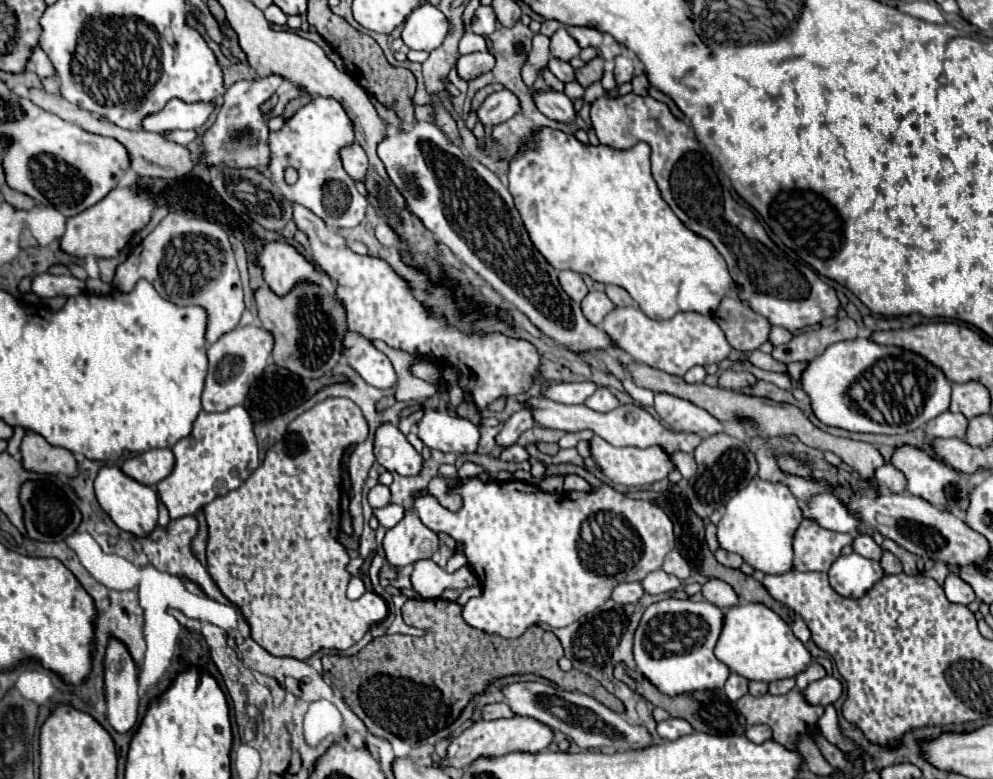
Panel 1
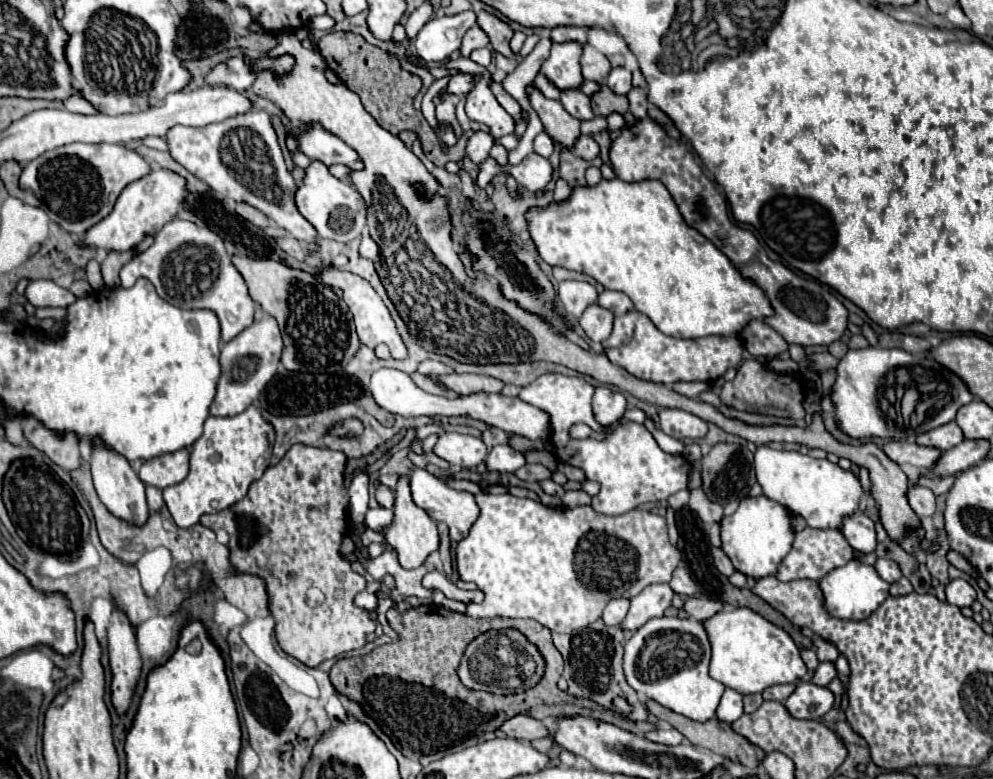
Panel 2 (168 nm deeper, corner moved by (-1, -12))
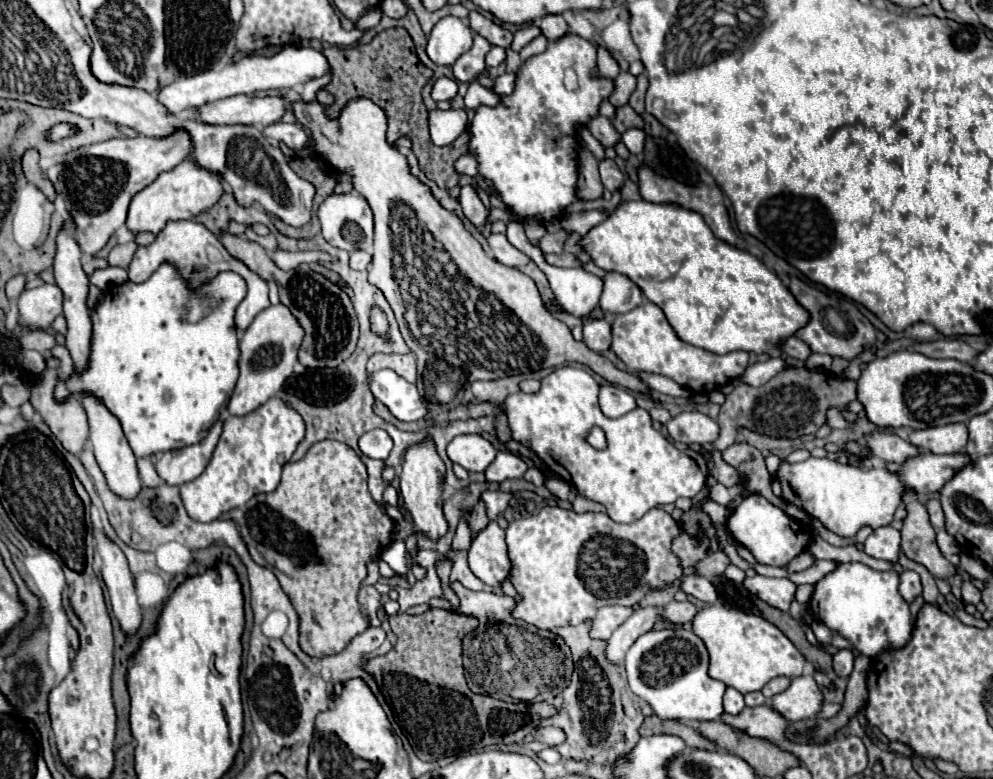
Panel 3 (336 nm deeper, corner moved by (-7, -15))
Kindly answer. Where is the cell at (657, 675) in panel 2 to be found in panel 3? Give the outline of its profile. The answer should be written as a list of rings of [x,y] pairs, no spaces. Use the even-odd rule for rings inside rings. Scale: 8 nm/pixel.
[[[664,628],[646,632],[626,654],[626,672],[630,690],[646,700],[654,714],[664,720],[706,722],[722,716],[722,696],[726,686],[708,676],[708,650],[704,642],[684,628]]]

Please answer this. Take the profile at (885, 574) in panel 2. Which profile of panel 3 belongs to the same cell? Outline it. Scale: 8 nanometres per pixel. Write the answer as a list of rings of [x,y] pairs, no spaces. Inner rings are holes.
[[[904,570],[900,574],[900,594],[904,596],[904,600],[910,604],[914,602],[914,598],[918,598],[922,594],[922,582],[920,576],[912,570]]]

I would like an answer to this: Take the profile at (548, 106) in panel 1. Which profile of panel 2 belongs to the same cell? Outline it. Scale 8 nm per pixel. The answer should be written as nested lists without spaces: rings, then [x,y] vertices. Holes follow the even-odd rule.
[[[580,133],[580,137],[576,139],[576,143],[574,143],[572,151],[574,151],[574,155],[580,155],[580,157],[582,157],[582,159],[586,159],[586,161],[594,159],[594,157],[600,153],[598,143],[596,143],[590,135],[584,135],[584,133]]]

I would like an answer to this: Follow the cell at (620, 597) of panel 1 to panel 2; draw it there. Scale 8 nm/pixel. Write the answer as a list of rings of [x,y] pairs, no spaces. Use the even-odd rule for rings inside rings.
[[[614,599],[614,601],[610,601],[606,605],[602,619],[606,621],[606,625],[620,625],[624,621],[628,609],[630,609],[630,601],[628,599]]]

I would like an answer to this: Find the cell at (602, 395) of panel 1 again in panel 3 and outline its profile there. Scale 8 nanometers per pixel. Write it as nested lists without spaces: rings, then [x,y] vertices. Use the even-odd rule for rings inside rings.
[[[614,384],[600,386],[598,400],[600,400],[600,408],[602,408],[604,416],[608,416],[608,418],[620,418],[636,408],[634,394],[628,392],[626,388],[614,386]]]

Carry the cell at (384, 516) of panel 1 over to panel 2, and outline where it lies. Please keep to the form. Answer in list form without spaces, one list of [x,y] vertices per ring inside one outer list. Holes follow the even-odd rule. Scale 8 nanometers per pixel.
[[[382,507],[370,509],[370,511],[366,513],[366,525],[368,525],[372,531],[382,533],[384,529],[388,529],[388,527],[392,525],[392,511],[390,511],[390,509],[382,509]]]

